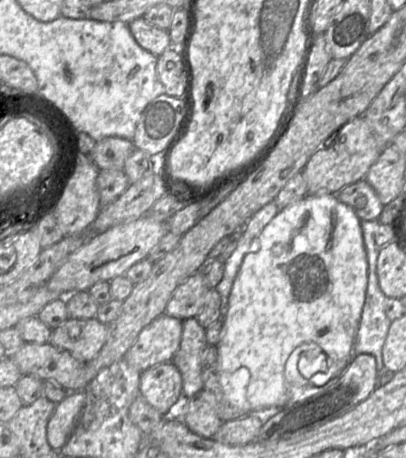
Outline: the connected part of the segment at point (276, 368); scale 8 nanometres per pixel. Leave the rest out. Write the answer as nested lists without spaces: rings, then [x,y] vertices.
[[[307,194],[298,202],[280,210],[265,226],[259,236],[259,250],[248,253],[241,264],[229,295],[228,311],[223,322],[218,351],[218,378],[226,401],[242,411],[263,412],[268,409],[281,409],[289,401],[289,394],[284,379],[284,368],[291,352],[299,345],[307,342],[316,343],[325,353],[329,367],[335,365],[335,378],[340,376],[352,360],[353,347],[359,325],[368,283],[368,260],[361,229],[361,220],[354,210],[342,203],[336,194]]]

